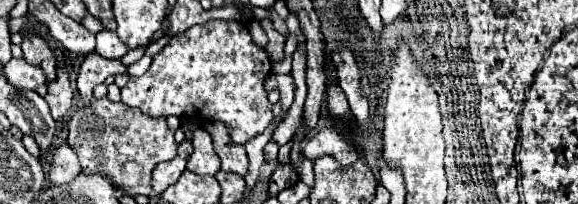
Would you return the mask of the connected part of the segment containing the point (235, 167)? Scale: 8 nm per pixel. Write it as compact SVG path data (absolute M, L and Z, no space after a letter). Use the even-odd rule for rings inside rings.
M209 122L205 126L205 130L213 138L215 152L221 158L221 168L225 172L235 172L241 178L245 178L247 172L249 172L249 162L247 162L245 146L237 146L235 142L231 142L231 138L227 134L227 128L221 122Z

